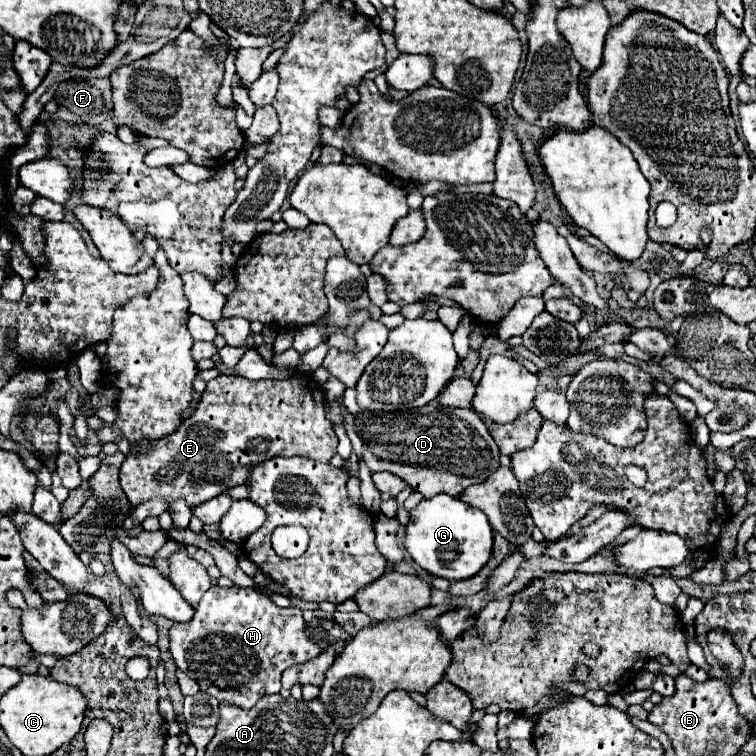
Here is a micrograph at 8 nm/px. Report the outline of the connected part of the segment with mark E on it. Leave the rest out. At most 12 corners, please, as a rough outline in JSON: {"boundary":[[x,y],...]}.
{"boundary":[[218,374],[172,434],[120,468],[132,506],[190,508],[256,464],[330,464],[308,374]]}

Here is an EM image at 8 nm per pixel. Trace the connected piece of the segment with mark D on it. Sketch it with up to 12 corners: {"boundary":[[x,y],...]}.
{"boundary":[[474,410],[354,416],[372,472],[424,498],[484,482],[500,450]]}

